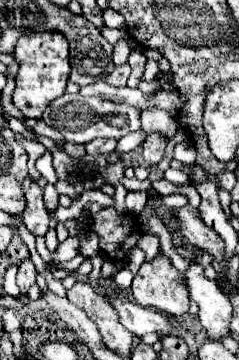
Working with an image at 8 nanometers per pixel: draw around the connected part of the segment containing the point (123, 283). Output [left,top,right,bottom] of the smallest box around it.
[113,267,134,289]

